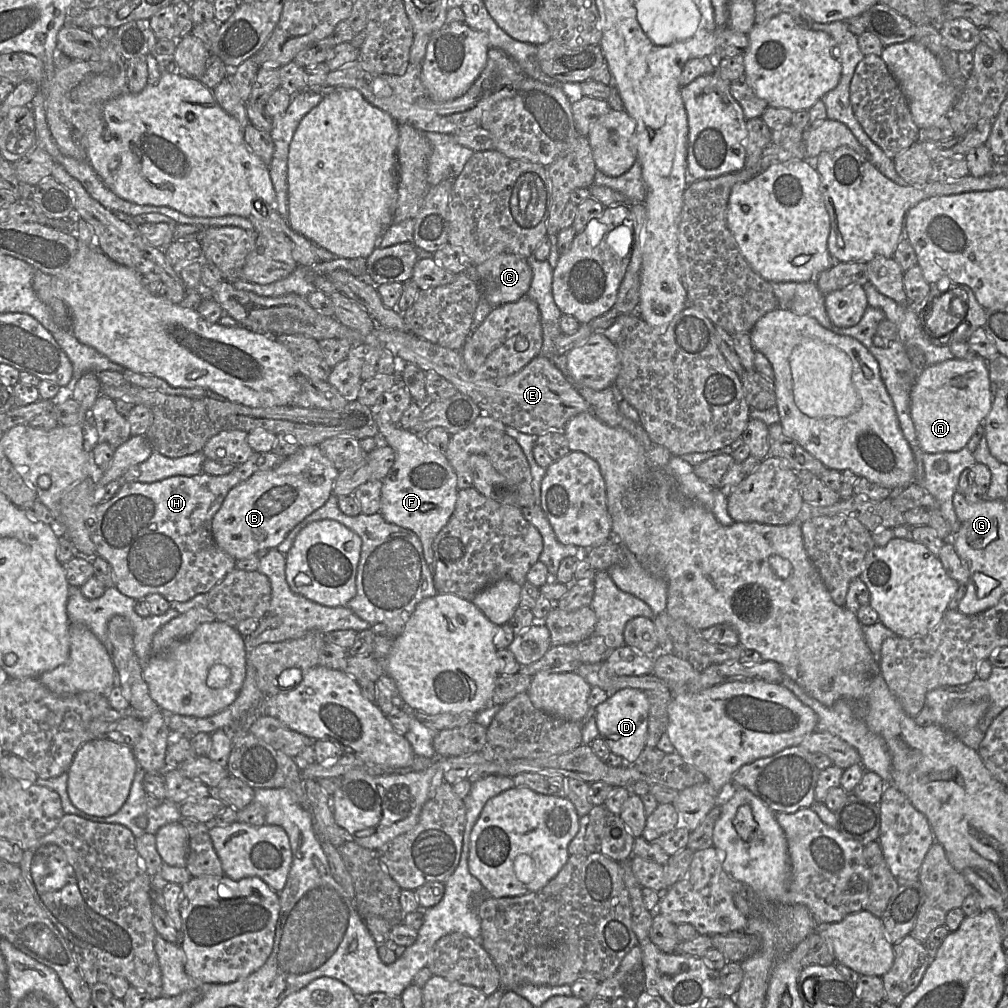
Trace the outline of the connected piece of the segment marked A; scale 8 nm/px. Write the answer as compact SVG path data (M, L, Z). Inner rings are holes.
M976 356L952 359L927 366L917 377L910 394L910 414L923 453L958 452L991 410L993 390L988 363Z

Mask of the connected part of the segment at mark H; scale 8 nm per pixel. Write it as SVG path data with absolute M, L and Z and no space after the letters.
M254 451L246 462L227 475L200 473L195 476L173 476L153 483L123 481L110 500L96 506L95 525L90 528L96 555L110 564L115 587L134 600L143 600L149 594L160 594L169 602L186 602L198 594L207 594L236 568L236 560L214 541L211 529L213 517L233 487L257 472L276 467L285 458L272 451Z

